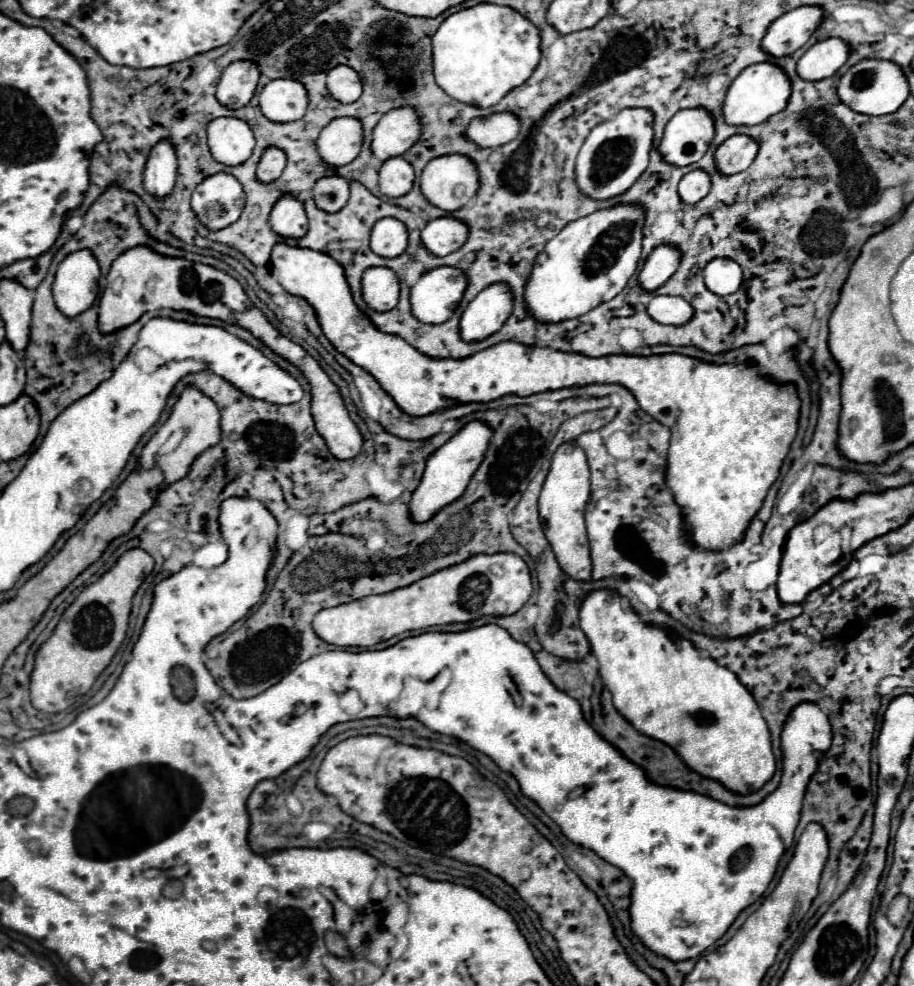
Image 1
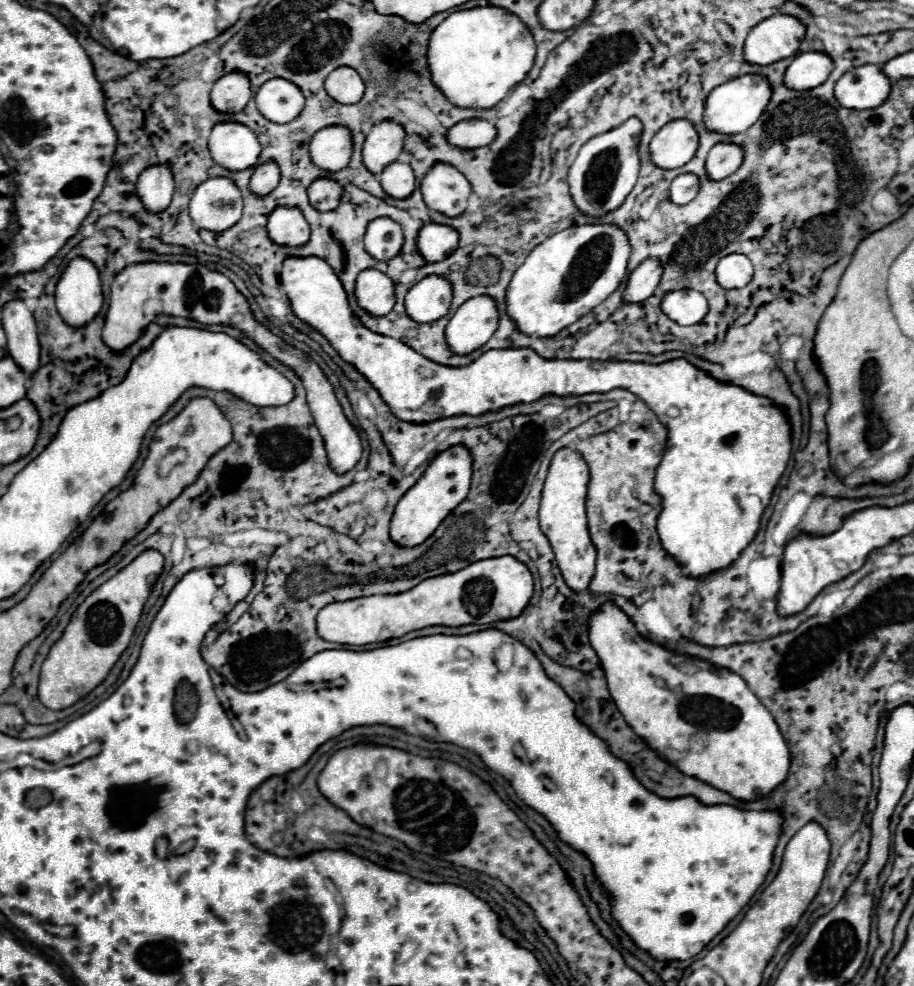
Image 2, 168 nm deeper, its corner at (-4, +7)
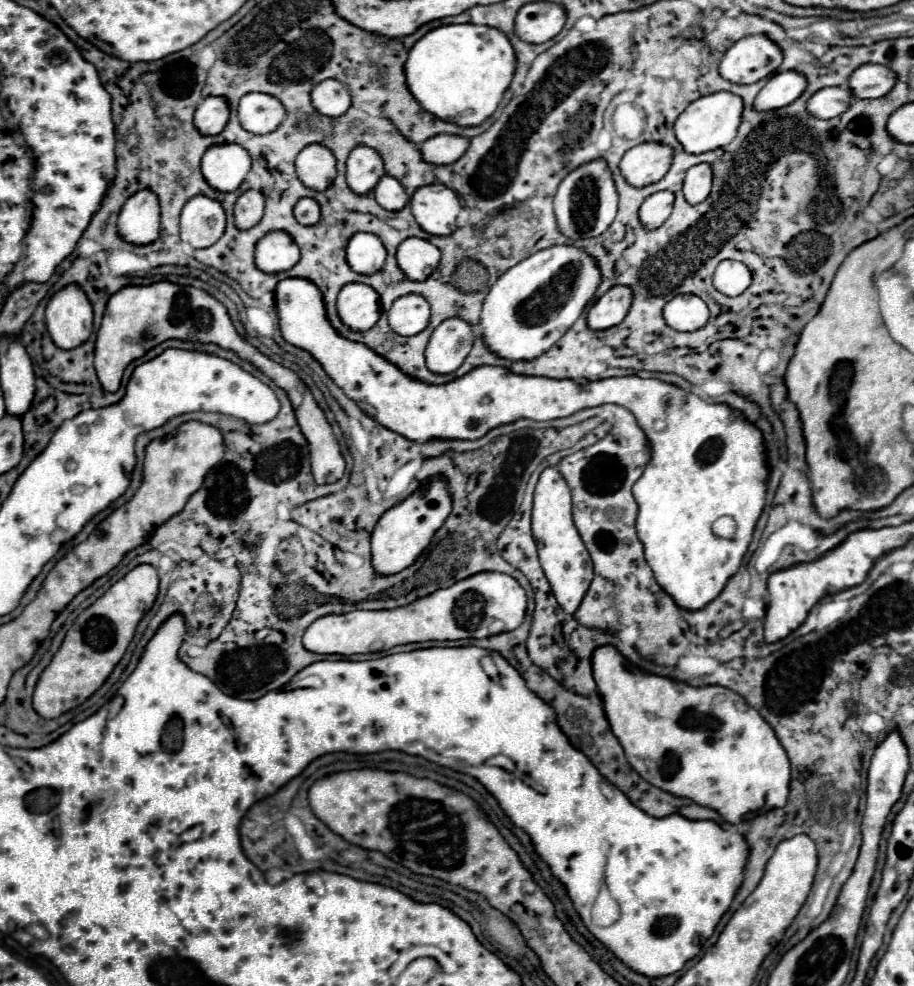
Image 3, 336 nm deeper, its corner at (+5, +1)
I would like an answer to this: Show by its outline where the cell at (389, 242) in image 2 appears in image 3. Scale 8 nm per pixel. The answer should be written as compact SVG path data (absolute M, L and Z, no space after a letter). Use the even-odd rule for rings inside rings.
M358 232L350 238L346 248L346 260L358 274L374 274L384 266L386 248L376 234Z

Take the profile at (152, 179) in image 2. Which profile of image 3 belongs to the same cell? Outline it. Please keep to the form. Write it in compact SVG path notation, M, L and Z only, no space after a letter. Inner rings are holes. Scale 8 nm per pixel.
M152 190L132 194L118 216L118 230L126 242L150 244L160 236L160 204Z

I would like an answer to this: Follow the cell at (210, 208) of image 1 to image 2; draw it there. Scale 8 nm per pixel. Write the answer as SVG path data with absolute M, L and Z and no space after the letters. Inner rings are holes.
M209 178L191 196L189 216L197 228L223 232L241 218L241 192L229 178Z

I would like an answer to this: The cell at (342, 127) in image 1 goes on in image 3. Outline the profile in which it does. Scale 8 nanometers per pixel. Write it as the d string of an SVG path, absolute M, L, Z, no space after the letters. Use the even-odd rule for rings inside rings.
M322 144L306 146L296 158L298 178L314 190L326 190L336 178L336 158L330 148Z

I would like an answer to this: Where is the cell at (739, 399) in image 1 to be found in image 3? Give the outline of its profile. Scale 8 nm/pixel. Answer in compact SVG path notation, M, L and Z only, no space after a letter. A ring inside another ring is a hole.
M284 278L276 286L276 310L280 316L280 332L286 342L308 350L326 370L326 374L344 390L344 394L358 402L358 406L380 422L384 428L398 432L414 442L424 442L424 438L468 438L476 440L484 436L488 430L514 422L518 418L530 420L554 420L570 416L582 408L600 406L600 404L620 404L636 416L636 422L644 430L652 446L652 460L648 462L644 474L636 480L632 494L638 502L638 518L636 530L638 538L644 544L644 556L650 564L658 584L676 600L678 606L686 610L704 608L712 602L728 578L736 574L742 564L742 558L752 540L752 532L756 520L762 514L766 504L766 488L770 480L770 466L766 458L766 446L762 432L746 420L740 410L730 408L728 404L708 404L692 392L666 384L656 378L638 378L618 376L618 378L602 378L594 382L576 382L576 380L554 380L544 376L526 376L516 374L502 366L478 366L472 368L462 378L456 378L446 384L426 384L404 374L396 364L376 354L362 342L352 342L342 338L336 328L330 324L326 316L324 296L320 288L306 278ZM720 516L732 516L736 520L736 532L730 540L718 538L712 532L712 524Z

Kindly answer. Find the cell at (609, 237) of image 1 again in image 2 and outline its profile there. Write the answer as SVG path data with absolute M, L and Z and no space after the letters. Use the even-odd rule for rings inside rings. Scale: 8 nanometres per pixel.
M613 224L571 226L553 234L535 246L515 270L505 290L507 316L515 322L517 330L527 336L555 336L617 290L627 272L629 252L625 232Z

